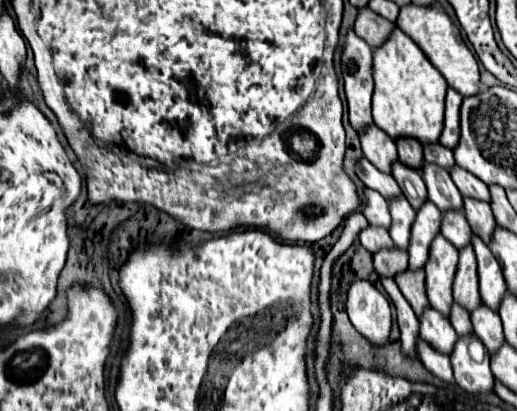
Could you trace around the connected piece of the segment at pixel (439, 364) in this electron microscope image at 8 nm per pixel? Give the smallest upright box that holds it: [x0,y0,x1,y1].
[417,340,453,384]

